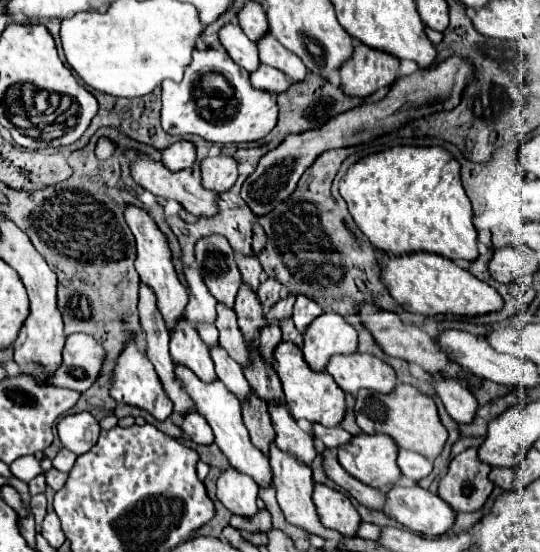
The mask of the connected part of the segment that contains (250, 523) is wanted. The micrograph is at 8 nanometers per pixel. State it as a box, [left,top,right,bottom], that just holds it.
[230,510,272,534]

